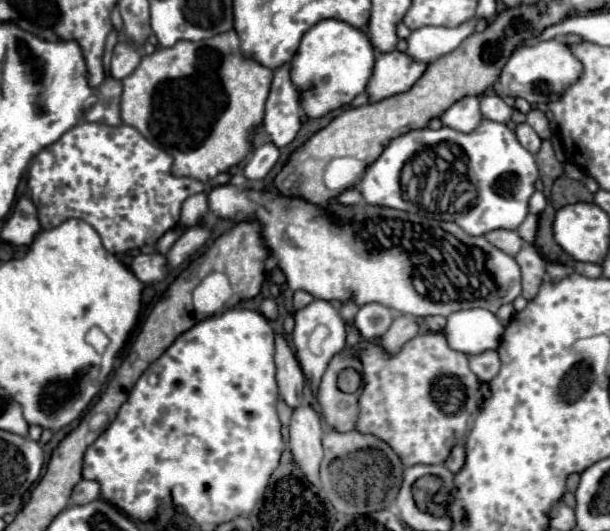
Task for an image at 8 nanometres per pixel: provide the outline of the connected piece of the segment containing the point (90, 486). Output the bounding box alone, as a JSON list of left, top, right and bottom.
[72,478,100,504]

